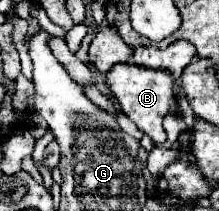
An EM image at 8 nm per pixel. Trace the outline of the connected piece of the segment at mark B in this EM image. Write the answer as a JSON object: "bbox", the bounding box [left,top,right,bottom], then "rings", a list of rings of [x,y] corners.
{"bbox":[106,64,178,144],"rings":[[[116,64],[106,74],[106,82],[110,86],[112,96],[118,100],[122,112],[138,126],[138,130],[148,134],[154,144],[164,144],[166,132],[162,128],[162,120],[170,110],[178,116],[178,98],[176,98],[174,76],[166,70],[142,68],[136,64]]]}

